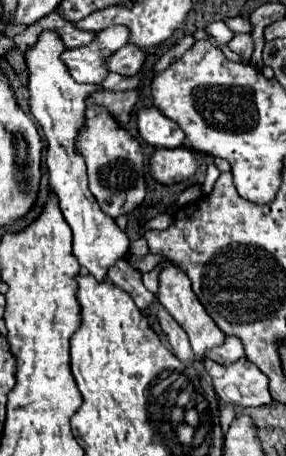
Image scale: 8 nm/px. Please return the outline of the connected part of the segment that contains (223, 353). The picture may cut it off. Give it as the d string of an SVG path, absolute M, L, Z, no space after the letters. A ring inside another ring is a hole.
M225 337L225 341L219 347L207 351L205 355L211 357L211 359L215 359L217 363L227 365L227 363L233 363L233 361L245 357L245 351L243 351L241 341L237 337Z

